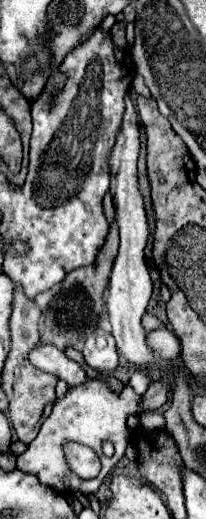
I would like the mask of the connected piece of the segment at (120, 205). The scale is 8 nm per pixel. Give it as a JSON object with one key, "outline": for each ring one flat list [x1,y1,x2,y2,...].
{"outline":[[130,96,125,98,125,116,123,116,123,126,117,136,113,154,111,154,111,194,113,194,113,204,117,208,115,220,119,224,119,234,121,234,121,244,119,252,111,270,109,278,109,296,107,296,107,310,109,310,109,320,113,326,113,336,117,342,117,350,121,356,125,356,131,364,149,370,155,364,155,354,151,352,147,344,147,332,141,326,141,318,145,314,149,296,151,296,151,276,145,264,145,244,149,236,149,226,147,226,147,216,145,216,145,206,141,192,137,188,137,154,139,154,139,124,137,124,137,110]]}

